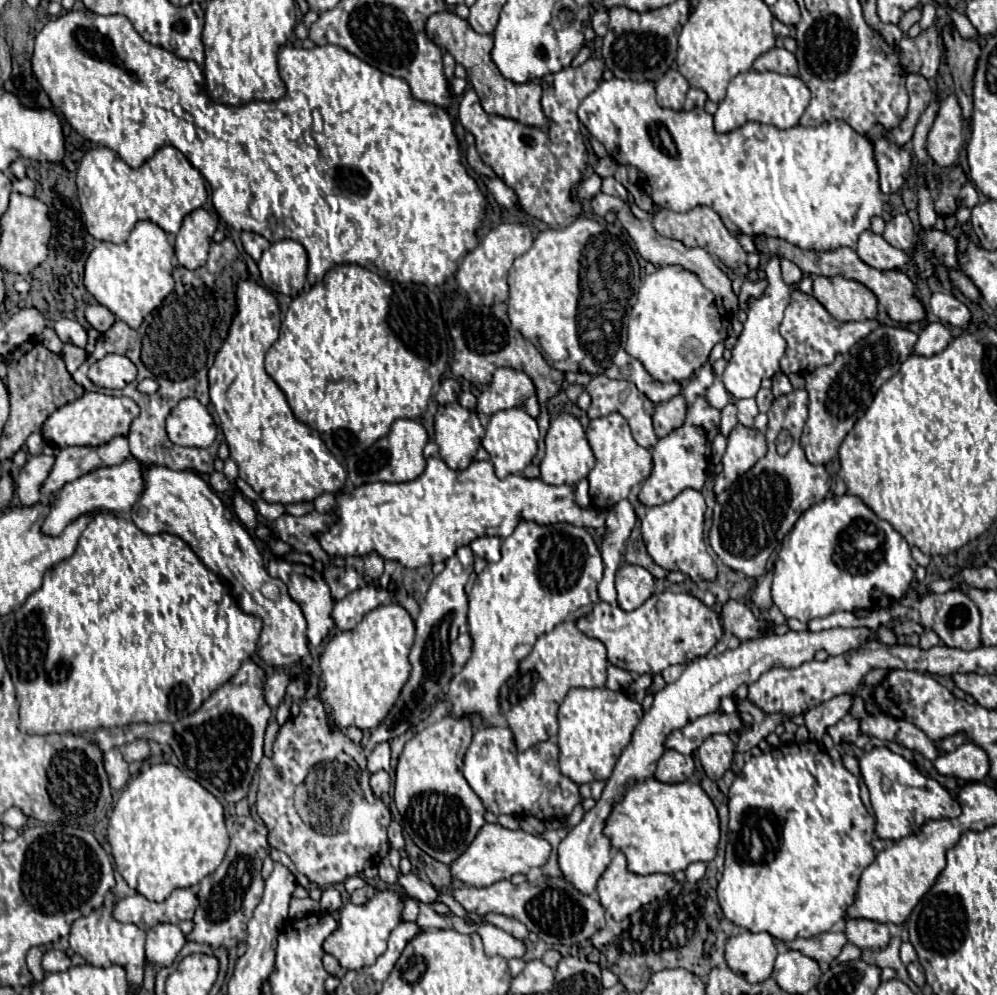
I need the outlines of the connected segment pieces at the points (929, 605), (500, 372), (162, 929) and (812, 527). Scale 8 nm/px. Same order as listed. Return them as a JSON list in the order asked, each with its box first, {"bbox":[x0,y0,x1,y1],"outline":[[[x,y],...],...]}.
[{"bbox":[919,590,981,650],"outline":[[[953,590],[945,594],[927,594],[923,600],[919,600],[919,614],[921,622],[935,630],[937,636],[943,640],[943,644],[951,648],[961,650],[973,650],[981,646],[979,640],[979,610],[971,598],[967,598],[963,592]]]},{"bbox":[477,368,535,416],"outline":[[[497,368],[489,388],[477,398],[477,412],[493,416],[505,408],[523,406],[525,398],[531,394],[535,394],[535,386],[525,372],[513,368]]]},{"bbox":[147,924,185,968],"outline":[[[157,924],[147,930],[147,962],[157,968],[167,968],[175,962],[185,946],[185,934],[175,924]]]},{"bbox":[771,496,917,622],"outline":[[[829,496],[823,502],[813,504],[795,522],[787,544],[781,548],[775,560],[771,596],[785,618],[797,618],[801,622],[823,618],[837,610],[855,612],[867,608],[885,608],[901,600],[915,576],[915,568],[917,562],[911,556],[907,540],[895,532],[889,522],[877,518],[875,512],[855,496]]]}]

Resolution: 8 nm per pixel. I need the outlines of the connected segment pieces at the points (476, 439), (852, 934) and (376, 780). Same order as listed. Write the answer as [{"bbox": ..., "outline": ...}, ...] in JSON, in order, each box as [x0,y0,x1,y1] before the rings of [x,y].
[{"bbox":[435,402,483,470],"outline":[[[459,402],[439,406],[435,414],[435,442],[449,468],[465,470],[475,458],[483,434],[477,412],[461,408]]]},{"bbox":[845,920,891,950],"outline":[[[847,920],[845,934],[861,950],[883,950],[891,940],[887,926],[871,920]]]},{"bbox":[371,772,389,798],"outline":[[[377,772],[371,776],[371,790],[375,792],[375,796],[383,798],[389,792],[389,774],[387,772]]]}]

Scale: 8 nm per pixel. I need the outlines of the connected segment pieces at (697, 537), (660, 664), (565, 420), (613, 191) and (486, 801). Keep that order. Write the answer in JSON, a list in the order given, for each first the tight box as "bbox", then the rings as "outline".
[{"bbox":[641,488,717,580],"outline":[[[687,488],[671,502],[647,508],[647,514],[641,522],[641,534],[647,546],[649,556],[661,568],[669,572],[683,572],[691,580],[713,580],[717,574],[717,566],[707,552],[707,544],[703,540],[703,524],[705,524],[705,498],[699,490]]]},{"bbox":[575,592,723,674],"outline":[[[661,592],[653,594],[641,608],[633,612],[621,610],[617,604],[597,602],[589,612],[575,620],[577,628],[605,644],[609,662],[637,674],[657,674],[667,666],[689,664],[691,660],[707,654],[717,640],[723,636],[719,616],[707,608],[699,598],[683,592]]]},{"bbox":[539,412,595,486],"outline":[[[561,412],[559,416],[555,416],[551,420],[551,426],[545,436],[545,458],[539,466],[543,482],[555,484],[555,486],[559,486],[559,484],[575,486],[581,478],[585,478],[591,472],[593,466],[595,466],[595,456],[585,438],[585,430],[583,430],[581,422],[567,412]]]},{"bbox":[601,178,627,198],"outline":[[[603,178],[601,192],[603,194],[611,194],[611,196],[619,196],[619,198],[625,198],[627,196],[627,190],[623,186],[619,186],[615,178]]]},{"bbox":[463,726,583,822],"outline":[[[483,726],[473,734],[473,742],[463,760],[463,776],[481,798],[485,810],[495,816],[535,816],[543,822],[567,818],[583,802],[579,786],[559,772],[559,748],[553,742],[539,742],[525,752],[517,752],[509,728]]]}]

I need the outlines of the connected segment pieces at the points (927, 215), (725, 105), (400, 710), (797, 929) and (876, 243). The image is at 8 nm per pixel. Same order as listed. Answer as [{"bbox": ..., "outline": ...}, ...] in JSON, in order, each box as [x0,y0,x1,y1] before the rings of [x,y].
[{"bbox":[919,184,937,230],"outline":[[[921,184],[919,188],[919,222],[923,230],[931,230],[935,226],[937,214],[933,210],[933,202],[929,198],[929,190],[925,188],[925,184]]]},{"bbox":[715,70,811,132],"outline":[[[747,70],[743,74],[737,74],[729,82],[727,96],[715,112],[715,130],[731,132],[749,120],[771,124],[777,128],[793,128],[799,124],[799,118],[803,116],[809,100],[811,100],[811,92],[807,92],[807,86],[797,76]]]},{"bbox":[369,546,473,746],"outline":[[[463,546],[457,550],[453,558],[445,562],[445,570],[435,576],[425,602],[421,604],[419,618],[415,620],[415,642],[409,652],[409,662],[413,666],[411,676],[407,684],[403,686],[393,710],[389,716],[373,730],[369,738],[369,746],[375,746],[379,742],[391,742],[397,736],[403,736],[407,730],[411,730],[417,724],[423,724],[429,720],[431,712],[437,708],[441,702],[441,694],[447,694],[449,682],[451,682],[451,654],[449,654],[449,644],[457,638],[459,626],[467,622],[467,598],[463,592],[465,582],[469,580],[469,574],[473,572],[473,552],[469,546]]]},{"bbox":[717,742,875,942],"outline":[[[789,742],[781,744],[779,748],[773,748],[769,752],[763,752],[759,756],[753,756],[749,762],[745,762],[743,770],[735,776],[731,788],[729,788],[729,836],[727,836],[727,854],[725,854],[725,870],[719,886],[717,896],[721,910],[725,918],[729,918],[733,924],[749,930],[749,932],[767,932],[777,940],[789,942],[795,938],[813,938],[817,934],[829,932],[837,922],[845,918],[845,908],[853,902],[857,892],[857,882],[861,878],[861,872],[875,860],[875,850],[871,846],[871,840],[875,838],[875,818],[867,812],[867,808],[861,802],[859,796],[859,780],[853,776],[841,762],[831,760],[827,752],[817,742]]]},{"bbox":[855,230,909,270],"outline":[[[871,230],[863,232],[857,240],[857,246],[855,246],[855,252],[857,256],[877,268],[877,270],[893,270],[893,268],[901,268],[909,258],[903,250],[897,250],[893,248],[891,244],[887,244],[883,240],[883,236],[879,234],[873,234]]]}]

